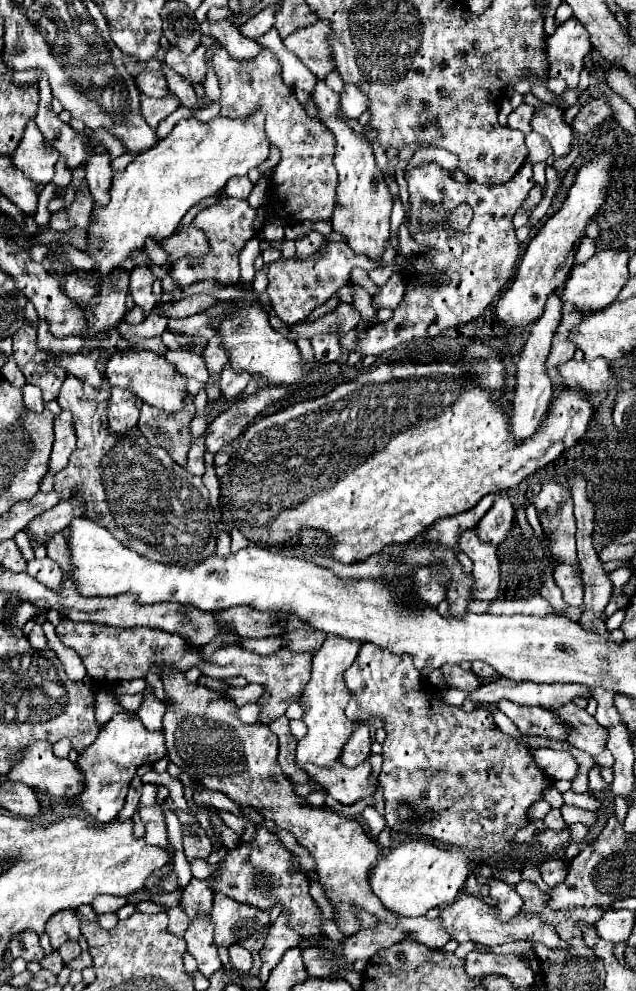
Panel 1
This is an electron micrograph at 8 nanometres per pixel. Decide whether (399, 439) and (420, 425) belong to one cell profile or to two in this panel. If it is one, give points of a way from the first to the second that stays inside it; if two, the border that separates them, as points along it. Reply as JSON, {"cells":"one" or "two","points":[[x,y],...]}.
{"cells":"one","points":[[414,440]]}

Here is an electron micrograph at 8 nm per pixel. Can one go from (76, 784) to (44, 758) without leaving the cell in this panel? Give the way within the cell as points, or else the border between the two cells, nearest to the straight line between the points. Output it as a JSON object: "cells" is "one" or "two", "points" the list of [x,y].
{"cells":"one","points":[[63,767]]}

